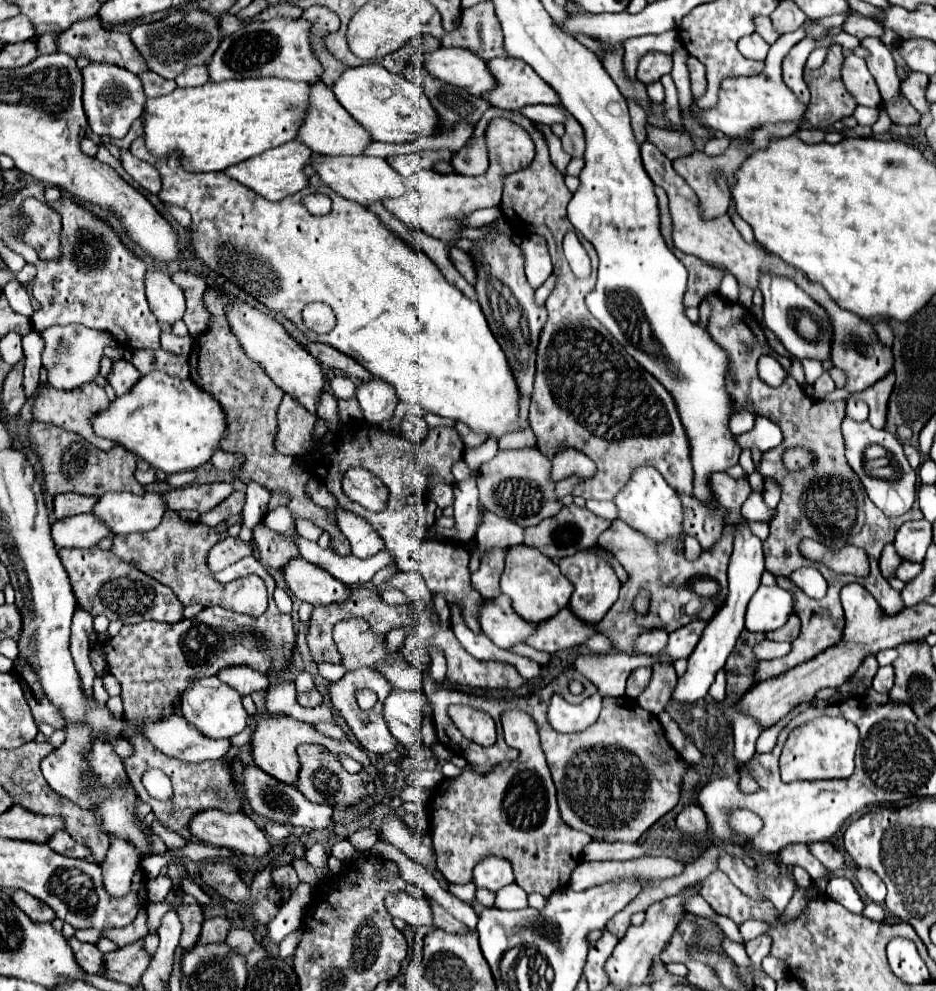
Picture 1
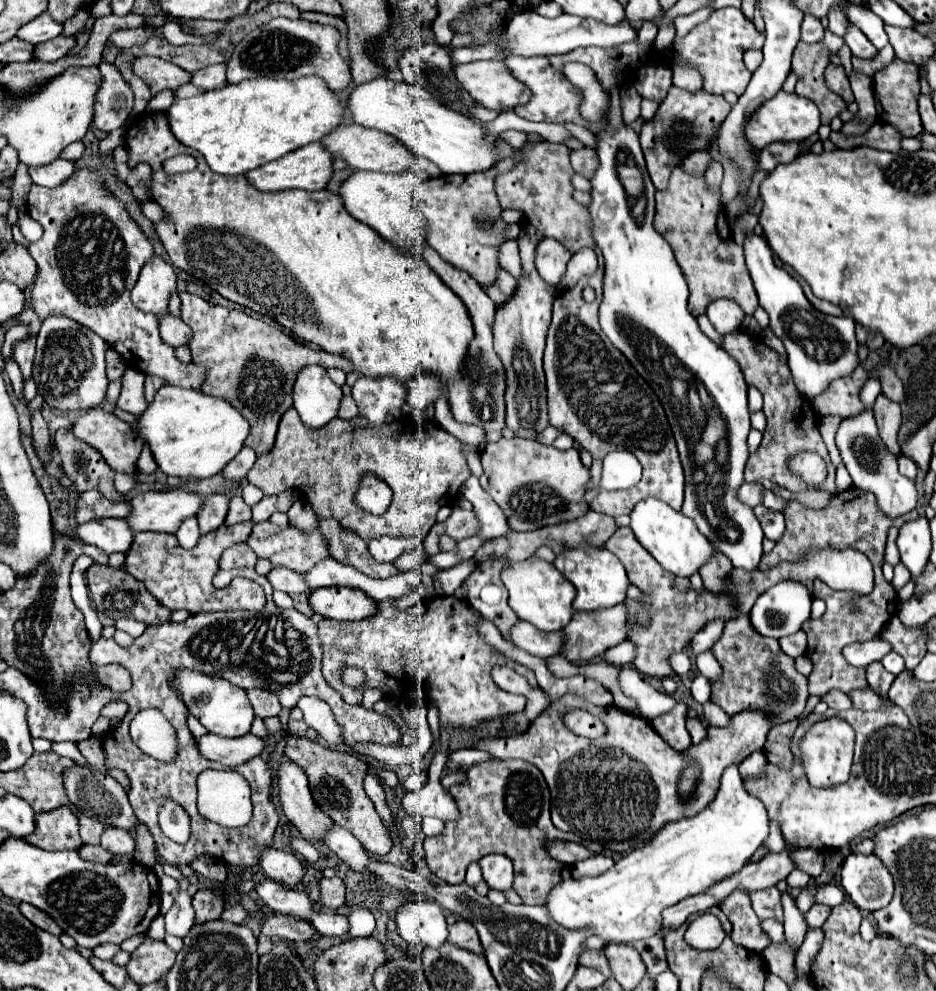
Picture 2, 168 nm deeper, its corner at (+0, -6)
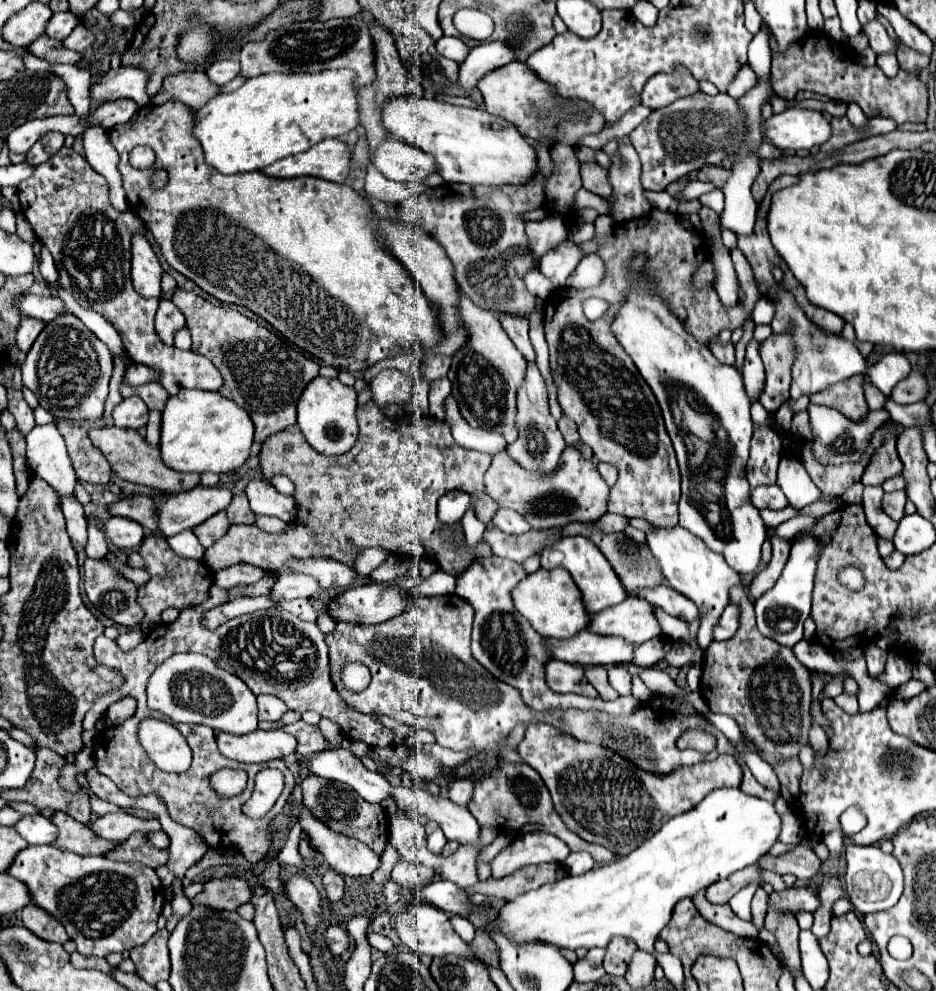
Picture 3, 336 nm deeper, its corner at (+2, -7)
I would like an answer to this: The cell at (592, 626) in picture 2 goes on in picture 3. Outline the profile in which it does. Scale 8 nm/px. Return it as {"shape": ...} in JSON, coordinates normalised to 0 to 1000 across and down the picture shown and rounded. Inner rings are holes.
{"shape":[[[678,602],[629,621],[627,635],[640,641],[663,643],[674,651],[683,651],[706,639],[706,633],[698,623],[698,613]]]}

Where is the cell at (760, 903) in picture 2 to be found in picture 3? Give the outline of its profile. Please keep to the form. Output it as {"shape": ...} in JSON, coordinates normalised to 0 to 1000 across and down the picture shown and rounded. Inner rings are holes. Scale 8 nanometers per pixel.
{"shape":[[[822,913],[822,919],[817,923],[817,935],[830,946],[830,952],[839,964],[839,970],[843,974],[845,984],[851,984],[856,980],[856,968],[854,968],[854,933],[851,927],[841,919],[828,919]]]}

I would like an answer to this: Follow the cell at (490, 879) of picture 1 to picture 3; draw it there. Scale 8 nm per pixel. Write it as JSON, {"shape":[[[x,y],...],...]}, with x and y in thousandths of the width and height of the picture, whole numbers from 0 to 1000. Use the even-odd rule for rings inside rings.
{"shape":[[[572,839],[559,845],[552,845],[546,853],[542,853],[527,869],[525,879],[529,887],[546,883],[550,877],[559,873],[574,873],[574,871],[601,871],[608,863],[608,855],[604,849],[589,841]]]}

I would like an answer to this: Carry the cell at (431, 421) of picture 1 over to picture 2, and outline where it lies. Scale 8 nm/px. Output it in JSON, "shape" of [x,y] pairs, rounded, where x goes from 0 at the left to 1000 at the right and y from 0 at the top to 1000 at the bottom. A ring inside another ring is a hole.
{"shape":[[[495,448],[495,454],[499,460],[499,466],[503,474],[504,479],[510,482],[513,482],[516,478],[516,472],[514,469],[513,461],[507,459],[507,453],[499,448]]]}

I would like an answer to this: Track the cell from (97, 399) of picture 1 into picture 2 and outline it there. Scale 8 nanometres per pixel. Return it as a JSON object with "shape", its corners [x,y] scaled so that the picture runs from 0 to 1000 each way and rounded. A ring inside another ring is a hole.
{"shape":[[[108,410],[93,414],[89,420],[82,422],[80,430],[76,432],[76,436],[80,436],[80,440],[93,448],[97,448],[99,452],[104,452],[110,462],[114,464],[114,468],[129,478],[142,478],[146,476],[146,462],[151,458],[153,452],[153,444],[149,444],[149,440],[144,440],[140,436],[140,428],[127,424],[123,418],[110,414]]]}

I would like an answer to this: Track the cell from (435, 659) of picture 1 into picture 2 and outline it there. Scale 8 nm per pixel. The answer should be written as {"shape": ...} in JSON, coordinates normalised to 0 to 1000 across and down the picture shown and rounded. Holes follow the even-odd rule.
{"shape":[[[458,714],[458,735],[465,743],[465,765],[458,775],[458,789],[450,793],[448,797],[435,799],[428,807],[428,813],[435,817],[435,821],[443,825],[454,825],[463,823],[475,829],[486,829],[490,827],[490,815],[484,807],[484,803],[471,793],[471,781],[475,775],[479,765],[474,756],[471,754],[470,741],[467,741],[467,716]]]}

